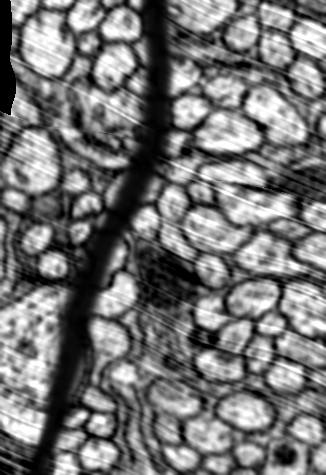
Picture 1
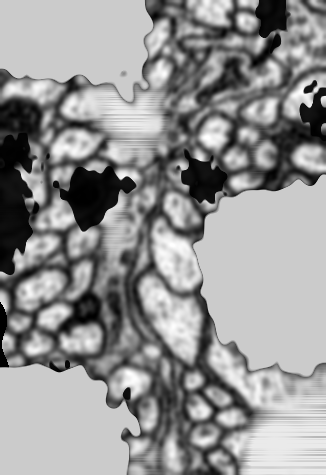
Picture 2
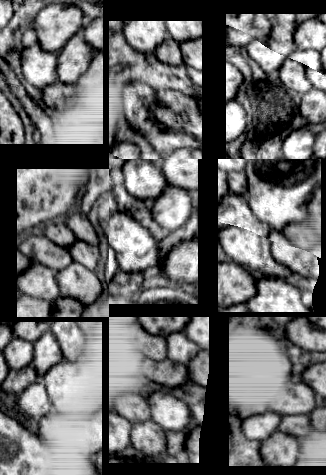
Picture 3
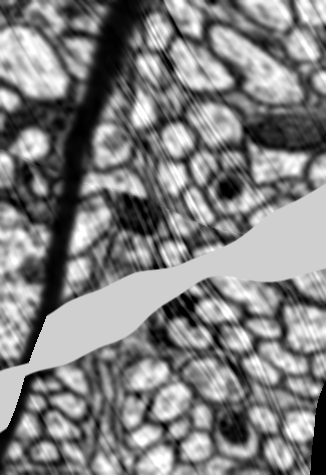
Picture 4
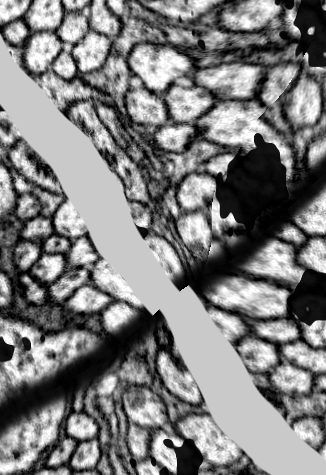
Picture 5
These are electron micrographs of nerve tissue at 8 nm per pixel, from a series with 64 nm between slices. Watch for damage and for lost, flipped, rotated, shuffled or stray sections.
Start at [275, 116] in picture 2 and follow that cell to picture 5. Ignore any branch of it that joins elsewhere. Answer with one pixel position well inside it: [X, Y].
[26, 207]

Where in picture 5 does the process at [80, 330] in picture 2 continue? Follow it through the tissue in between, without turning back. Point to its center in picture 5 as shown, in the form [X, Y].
[176, 381]

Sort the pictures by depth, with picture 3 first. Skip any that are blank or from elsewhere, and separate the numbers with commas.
3, 1, 5, 4, 2

